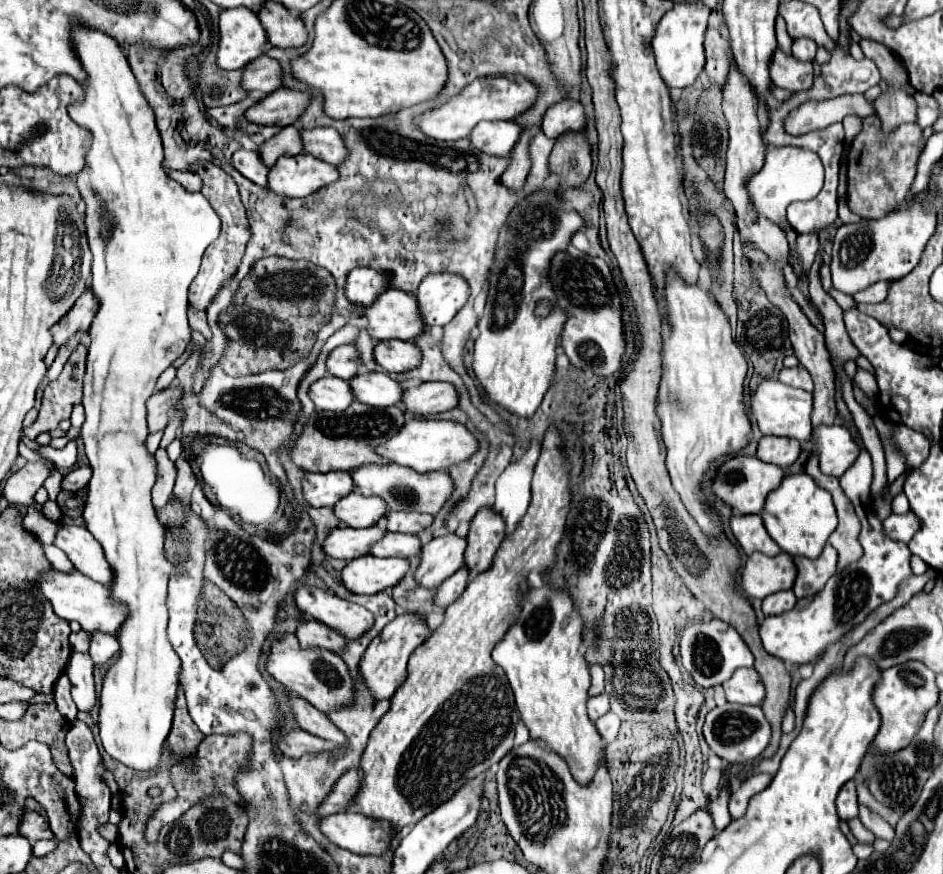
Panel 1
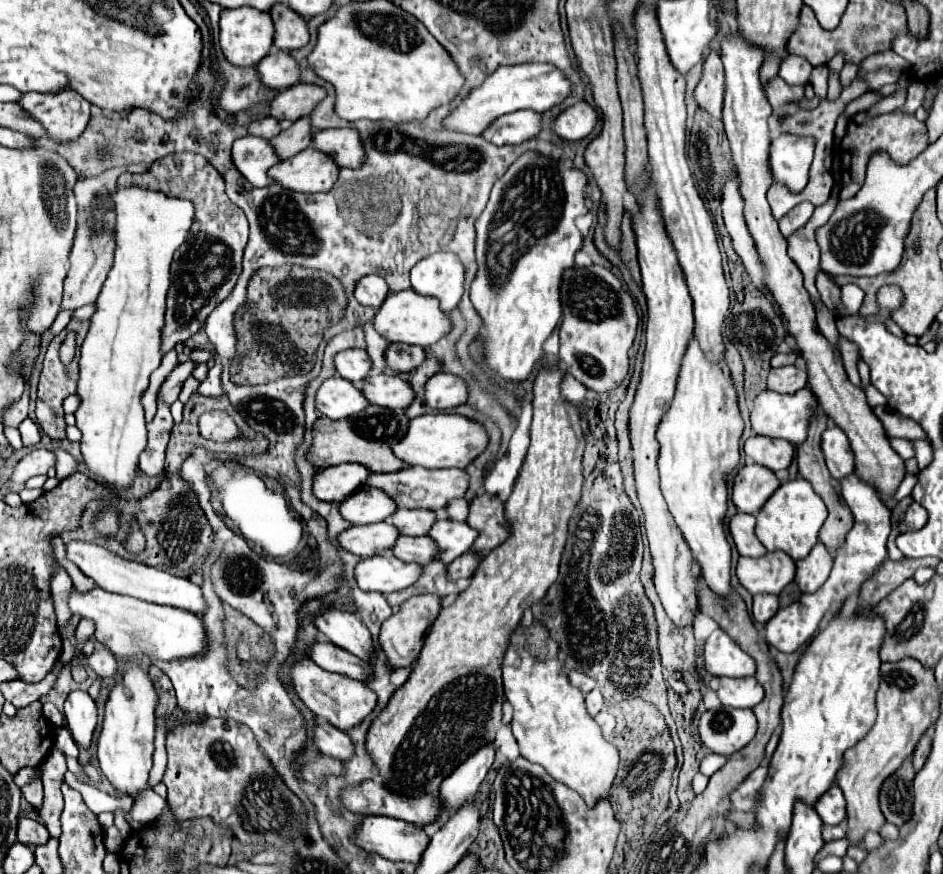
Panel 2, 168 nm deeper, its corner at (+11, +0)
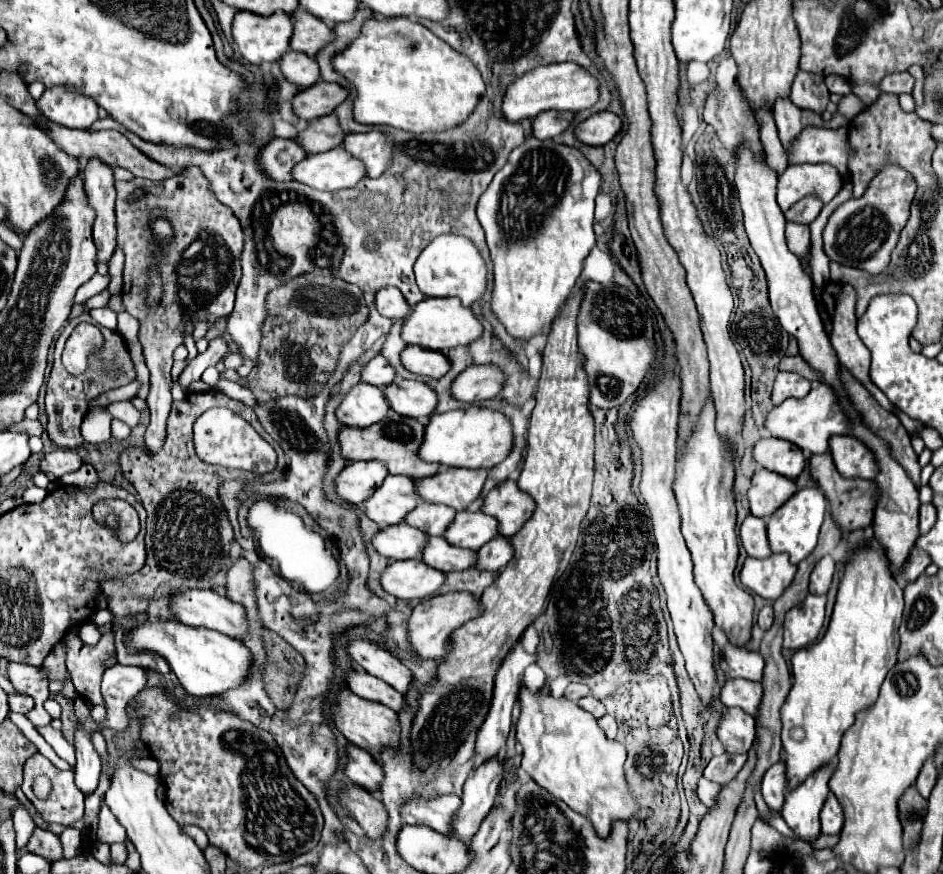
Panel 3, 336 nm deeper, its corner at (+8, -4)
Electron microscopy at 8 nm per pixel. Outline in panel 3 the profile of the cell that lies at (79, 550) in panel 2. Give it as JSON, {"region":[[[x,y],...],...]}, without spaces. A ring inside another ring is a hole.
{"region":[[[187,589],[173,597],[171,611],[181,623],[205,627],[225,633],[233,639],[247,635],[247,613],[241,603],[235,603],[209,589]]]}

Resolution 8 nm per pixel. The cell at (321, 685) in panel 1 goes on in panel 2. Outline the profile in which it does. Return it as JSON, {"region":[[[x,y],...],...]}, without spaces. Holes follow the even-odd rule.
{"region":[[[300,655],[292,667],[290,667],[290,681],[296,691],[296,695],[304,701],[304,705],[316,715],[332,723],[334,727],[346,731],[354,725],[358,725],[376,705],[376,695],[364,685],[356,683],[356,679],[346,679],[344,675],[330,673],[320,669],[312,659]]]}

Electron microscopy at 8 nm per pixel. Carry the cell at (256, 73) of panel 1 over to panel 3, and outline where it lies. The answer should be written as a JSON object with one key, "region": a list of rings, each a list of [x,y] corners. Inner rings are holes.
{"region":[[[287,51],[281,57],[281,71],[291,83],[295,83],[301,89],[315,85],[317,79],[319,79],[317,61],[311,59],[309,55],[303,55],[303,53],[297,53],[297,51]]]}

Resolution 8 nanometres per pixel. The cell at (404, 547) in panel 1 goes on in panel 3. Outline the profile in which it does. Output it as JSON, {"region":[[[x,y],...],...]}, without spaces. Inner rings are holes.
{"region":[[[433,537],[429,539],[425,551],[423,551],[423,561],[429,567],[435,567],[439,571],[465,571],[473,567],[473,555],[475,551],[465,551],[461,547],[449,545],[443,537]]]}

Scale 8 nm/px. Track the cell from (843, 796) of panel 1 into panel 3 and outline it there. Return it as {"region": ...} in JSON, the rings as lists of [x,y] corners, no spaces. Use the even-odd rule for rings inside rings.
{"region":[[[829,793],[823,809],[821,809],[821,833],[825,835],[839,835],[843,827],[843,809],[833,793]]]}

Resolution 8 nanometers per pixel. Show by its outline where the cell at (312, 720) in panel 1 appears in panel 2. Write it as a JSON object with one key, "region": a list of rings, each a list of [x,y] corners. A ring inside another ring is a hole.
{"region":[[[316,717],[312,739],[314,739],[314,745],[322,753],[326,753],[330,757],[336,757],[340,761],[350,759],[352,753],[354,753],[354,747],[352,747],[350,737],[344,731],[336,729],[334,725],[330,725],[328,721],[320,719],[320,717]]]}

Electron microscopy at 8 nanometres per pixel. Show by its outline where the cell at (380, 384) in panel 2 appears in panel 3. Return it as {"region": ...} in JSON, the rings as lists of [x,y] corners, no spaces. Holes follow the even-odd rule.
{"region":[[[407,379],[387,385],[385,395],[393,411],[413,419],[431,417],[439,401],[437,393],[429,385],[421,381],[407,381]]]}

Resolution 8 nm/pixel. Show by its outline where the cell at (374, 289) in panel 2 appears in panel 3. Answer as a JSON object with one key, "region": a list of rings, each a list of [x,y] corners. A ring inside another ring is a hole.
{"region":[[[395,287],[381,289],[375,297],[375,305],[377,305],[379,313],[389,319],[405,319],[411,309],[409,303],[405,301],[405,297],[401,295],[401,291]]]}

